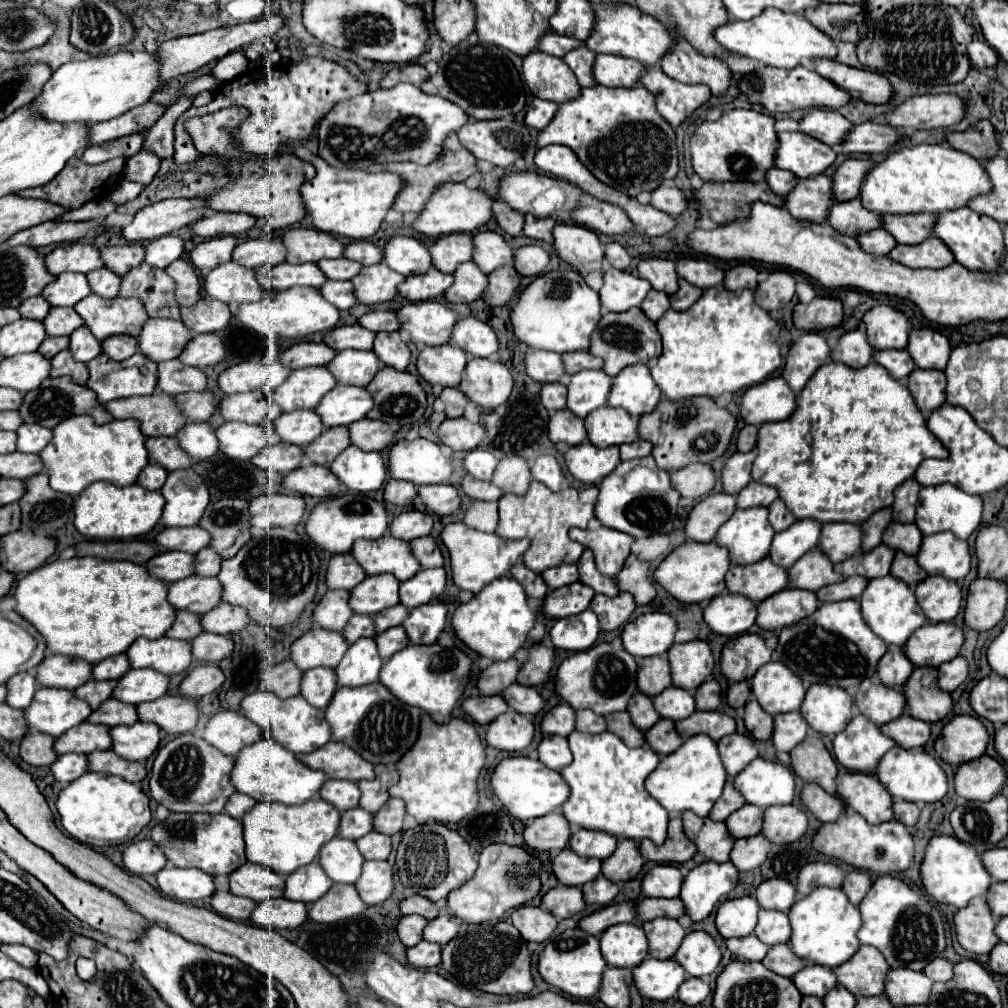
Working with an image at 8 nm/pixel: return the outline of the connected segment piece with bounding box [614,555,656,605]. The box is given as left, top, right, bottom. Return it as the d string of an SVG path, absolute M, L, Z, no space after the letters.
M630 555L624 563L624 569L614 577L620 591L628 591L634 595L636 605L646 605L654 599L656 589L648 575L648 563L640 561L636 555Z

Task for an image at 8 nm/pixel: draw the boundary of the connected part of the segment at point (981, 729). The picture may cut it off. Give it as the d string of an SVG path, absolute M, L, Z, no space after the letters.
M954 715L934 743L938 757L950 765L978 759L988 745L988 731L978 717Z

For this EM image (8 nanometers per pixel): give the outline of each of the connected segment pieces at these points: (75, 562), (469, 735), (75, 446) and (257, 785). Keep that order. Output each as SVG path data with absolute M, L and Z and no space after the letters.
M72 557L66 561L56 559L46 563L22 577L14 589L14 609L38 629L38 633L48 643L50 653L76 657L94 665L96 661L124 653L138 637L164 637L176 615L172 605L166 601L166 593L168 587L162 581L150 577L142 565L130 561L104 561L98 557Z
M428 713L420 715L420 737L416 745L404 753L396 763L400 781L388 789L390 797L398 797L406 803L406 813L418 823L458 823L470 815L478 805L476 781L484 767L486 753L474 725L466 719L450 719L438 725Z
M76 415L60 421L60 425L52 429L52 441L40 451L40 457L50 477L50 487L66 495L78 495L98 479L110 481L116 487L136 483L138 473L148 463L144 441L138 421L128 419L96 425L92 417Z
M260 739L244 747L236 755L232 769L232 785L236 787L236 791L254 797L256 801L276 801L284 805L300 805L308 799L314 799L324 781L324 773L308 769L294 757L294 753L288 753L282 745L272 739Z

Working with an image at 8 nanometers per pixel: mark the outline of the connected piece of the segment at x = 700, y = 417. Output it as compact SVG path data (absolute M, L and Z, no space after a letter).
M692 397L682 401L662 399L652 413L644 413L644 417L638 419L638 435L654 445L652 457L664 471L676 471L690 463L712 463L728 449L734 429L736 417L718 407L710 397Z

